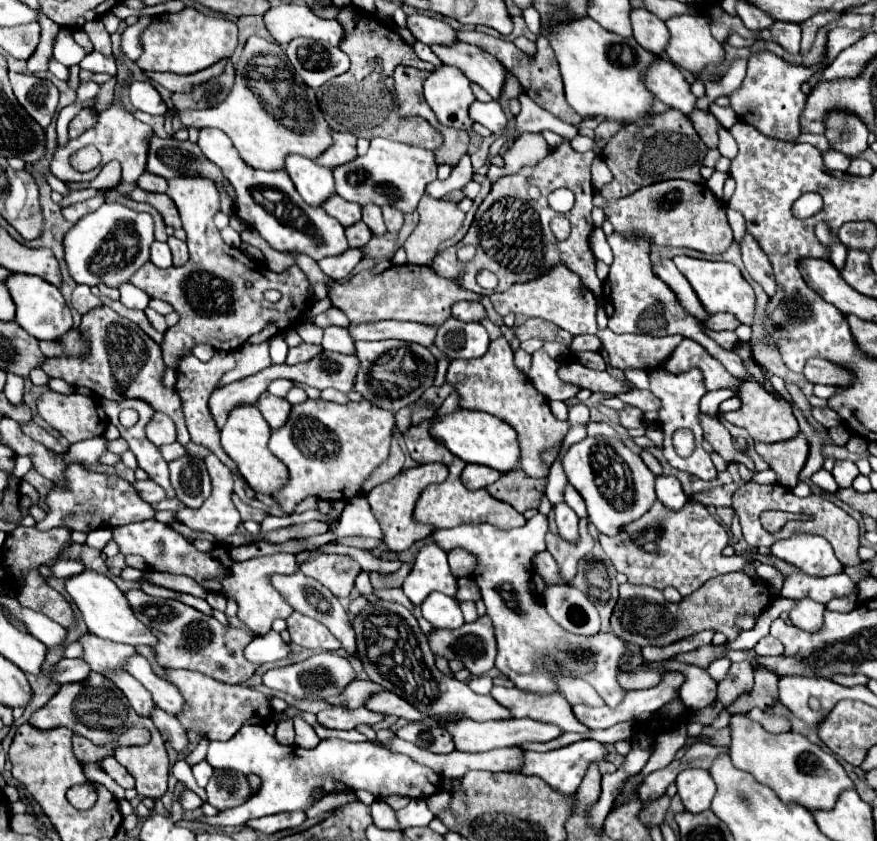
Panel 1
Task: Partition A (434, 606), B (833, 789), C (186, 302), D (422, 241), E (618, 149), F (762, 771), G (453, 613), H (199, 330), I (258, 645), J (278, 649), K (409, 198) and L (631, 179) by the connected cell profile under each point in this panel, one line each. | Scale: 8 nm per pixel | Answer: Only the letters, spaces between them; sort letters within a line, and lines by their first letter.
A G
B F
C H
D
E L
I J
K

